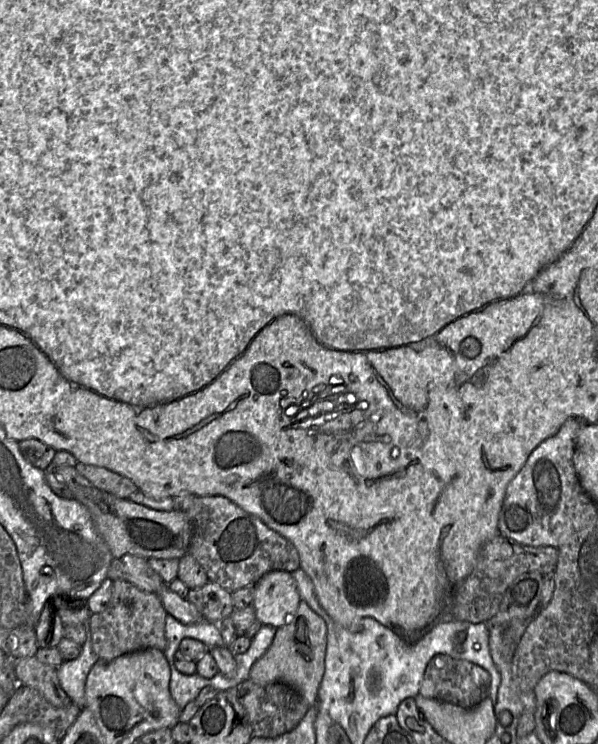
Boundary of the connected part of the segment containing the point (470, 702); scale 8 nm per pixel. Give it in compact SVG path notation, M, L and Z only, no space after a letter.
M436 654L425 668L418 695L469 709L488 696L489 686L490 675L481 666L447 654Z

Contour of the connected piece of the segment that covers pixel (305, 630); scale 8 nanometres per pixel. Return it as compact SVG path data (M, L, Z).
M300 600L296 613L285 625L276 629L271 646L251 668L249 680L261 686L275 682L286 684L302 696L309 708L313 707L325 670L326 643L325 621Z

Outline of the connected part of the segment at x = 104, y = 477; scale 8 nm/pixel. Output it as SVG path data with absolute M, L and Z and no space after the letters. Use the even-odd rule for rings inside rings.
M77 463L75 469L88 479L93 486L116 497L127 499L139 488L128 478L104 467Z

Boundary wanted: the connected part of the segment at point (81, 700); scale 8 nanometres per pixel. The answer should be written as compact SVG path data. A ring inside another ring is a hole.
M89 622L84 623L85 642L80 655L70 661L63 661L56 669L59 684L72 703L80 710L85 707L85 684L87 676L98 658L92 648Z

